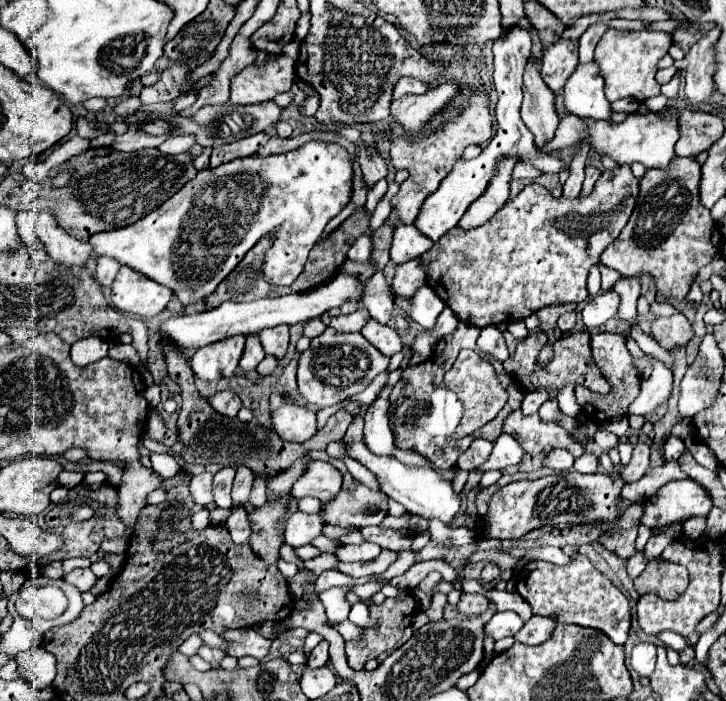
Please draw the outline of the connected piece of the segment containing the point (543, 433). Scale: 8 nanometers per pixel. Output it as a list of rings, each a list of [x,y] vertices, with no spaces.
[[[515,410],[505,420],[503,432],[509,432],[519,442],[519,446],[525,450],[525,454],[529,454],[529,456],[543,454],[543,450],[547,446],[551,450],[565,448],[575,458],[579,458],[585,452],[585,448],[579,446],[579,442],[575,442],[575,438],[561,426],[557,426],[553,422],[541,422],[541,418],[537,414],[523,416],[521,410]]]

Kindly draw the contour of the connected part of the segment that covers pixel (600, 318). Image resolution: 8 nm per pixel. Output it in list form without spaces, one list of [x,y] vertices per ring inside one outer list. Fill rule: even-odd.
[[[609,290],[609,292],[603,292],[603,294],[595,296],[583,308],[585,326],[595,328],[595,326],[605,324],[609,318],[613,318],[617,314],[619,304],[621,304],[621,296],[615,290]]]

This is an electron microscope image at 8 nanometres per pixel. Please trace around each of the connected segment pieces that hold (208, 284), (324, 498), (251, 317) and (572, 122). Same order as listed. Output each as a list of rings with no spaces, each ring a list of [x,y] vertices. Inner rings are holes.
[[[311,140],[287,154],[267,158],[247,156],[241,160],[231,160],[217,168],[197,172],[197,176],[189,180],[175,196],[171,196],[163,206],[159,206],[139,222],[127,228],[93,234],[85,242],[93,246],[95,256],[111,256],[117,262],[127,264],[147,274],[149,278],[161,282],[163,286],[171,288],[179,302],[187,306],[213,294],[219,282],[223,282],[223,278],[241,262],[247,250],[253,248],[259,238],[271,232],[275,240],[279,240],[279,248],[269,249],[263,259],[261,270],[267,282],[271,280],[273,284],[287,286],[303,272],[307,254],[321,238],[327,222],[347,206],[351,196],[351,180],[353,170],[349,164],[347,150],[335,142]],[[255,176],[261,176],[267,182],[263,192],[257,192]]]
[[[315,460],[307,466],[305,474],[293,484],[291,492],[295,498],[313,496],[323,504],[327,504],[339,494],[341,482],[343,482],[343,474],[333,464]]]
[[[343,270],[331,278],[325,286],[319,286],[319,290],[309,290],[305,294],[287,294],[277,298],[263,298],[253,302],[223,302],[215,310],[193,314],[193,316],[175,316],[161,324],[161,336],[171,338],[179,348],[201,348],[211,342],[219,342],[237,334],[257,334],[263,328],[273,328],[277,324],[297,324],[305,322],[309,318],[317,318],[325,314],[331,308],[339,308],[343,300],[361,300],[363,284],[355,276],[347,276]]]
[[[567,114],[561,118],[555,138],[540,150],[551,152],[551,150],[571,148],[577,144],[589,142],[589,146],[601,156],[613,158],[617,164],[631,164],[641,162],[645,168],[669,168],[671,160],[675,158],[673,146],[677,142],[677,126],[675,120],[659,118],[657,114],[631,114],[627,120],[615,124],[609,120],[593,120],[593,118],[579,118],[573,114]]]

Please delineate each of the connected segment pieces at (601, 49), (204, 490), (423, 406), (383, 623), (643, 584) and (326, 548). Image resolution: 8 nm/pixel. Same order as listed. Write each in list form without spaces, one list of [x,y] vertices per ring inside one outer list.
[[[609,28],[595,48],[595,62],[599,64],[601,74],[605,78],[607,98],[611,102],[621,98],[635,98],[643,102],[647,98],[659,96],[661,86],[655,80],[657,62],[667,54],[671,44],[673,44],[673,36],[667,32],[653,32],[653,30],[621,32]]]
[[[201,472],[195,474],[191,480],[191,494],[195,498],[195,504],[213,504],[213,474],[211,472]]]
[[[461,322],[459,328],[451,336],[443,336],[439,340],[437,350],[433,356],[419,364],[419,366],[407,366],[403,376],[407,378],[407,390],[399,398],[399,408],[395,414],[395,420],[391,422],[393,434],[395,434],[395,446],[417,450],[419,454],[427,456],[437,468],[449,468],[455,466],[459,454],[469,448],[471,440],[449,440],[449,436],[455,432],[459,418],[461,418],[461,404],[457,404],[457,396],[443,386],[443,374],[453,366],[459,350],[463,348],[475,348],[479,328]]]
[[[401,588],[399,590],[399,596],[395,598],[385,598],[383,604],[379,606],[369,606],[369,612],[371,612],[371,618],[379,620],[379,626],[375,628],[363,628],[363,636],[359,640],[349,640],[345,642],[345,654],[347,654],[347,662],[353,670],[363,670],[363,664],[371,658],[377,658],[381,652],[393,648],[401,636],[403,636],[403,630],[411,624],[411,618],[415,616],[417,612],[417,602],[411,594],[409,588]]]
[[[661,556],[653,558],[643,574],[635,578],[635,590],[639,594],[657,594],[663,600],[679,598],[689,586],[687,568],[675,562],[667,562]]]
[[[321,535],[321,538],[315,540],[313,546],[317,546],[321,552],[337,552],[343,544],[341,544],[341,542],[335,542],[335,540],[327,538],[327,536]]]

